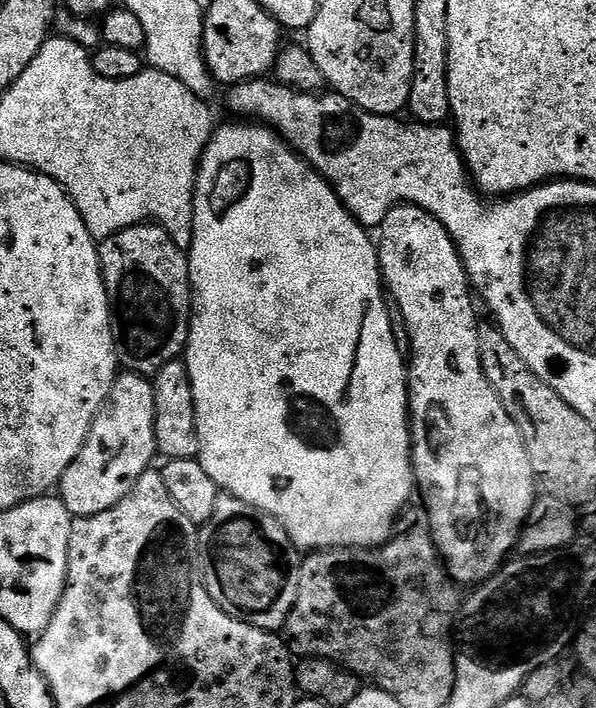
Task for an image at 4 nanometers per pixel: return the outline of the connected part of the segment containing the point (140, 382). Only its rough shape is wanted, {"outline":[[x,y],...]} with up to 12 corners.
{"outline":[[117,375],[58,485],[110,510],[156,452],[147,375]]}

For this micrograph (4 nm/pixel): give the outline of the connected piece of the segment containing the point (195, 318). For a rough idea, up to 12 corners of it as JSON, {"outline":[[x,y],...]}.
{"outline":[[260,122],[196,173],[198,459],[293,545],[414,494],[377,245]]}

